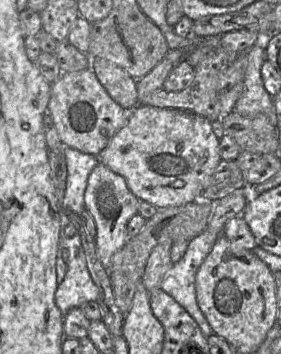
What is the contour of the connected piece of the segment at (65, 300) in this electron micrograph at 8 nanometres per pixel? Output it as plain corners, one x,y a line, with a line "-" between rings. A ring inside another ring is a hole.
79,232
71,238
64,238
60,245
61,253
64,248
69,250
69,259
64,280
58,284
55,292
55,304
61,314
65,316
72,308
79,308
89,301
97,301
98,288
89,274

